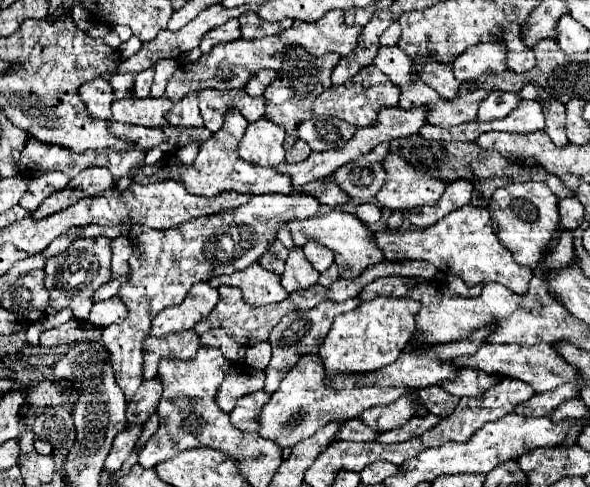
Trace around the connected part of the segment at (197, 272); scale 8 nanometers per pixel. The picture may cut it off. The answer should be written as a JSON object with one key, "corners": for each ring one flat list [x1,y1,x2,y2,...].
{"corners":[[252,195,250,201,234,211,222,211,210,217,198,217,174,229,150,229,146,225,132,225,130,243,130,279,120,285,118,293,128,307,128,319,104,329,102,343,110,353,114,377,118,387,130,401,144,381,142,377,142,339,150,333,150,321,166,307,180,305,190,287,200,281,210,281,218,275,232,275,256,263,274,243,278,225,290,219,314,217,320,203,312,195]]}

